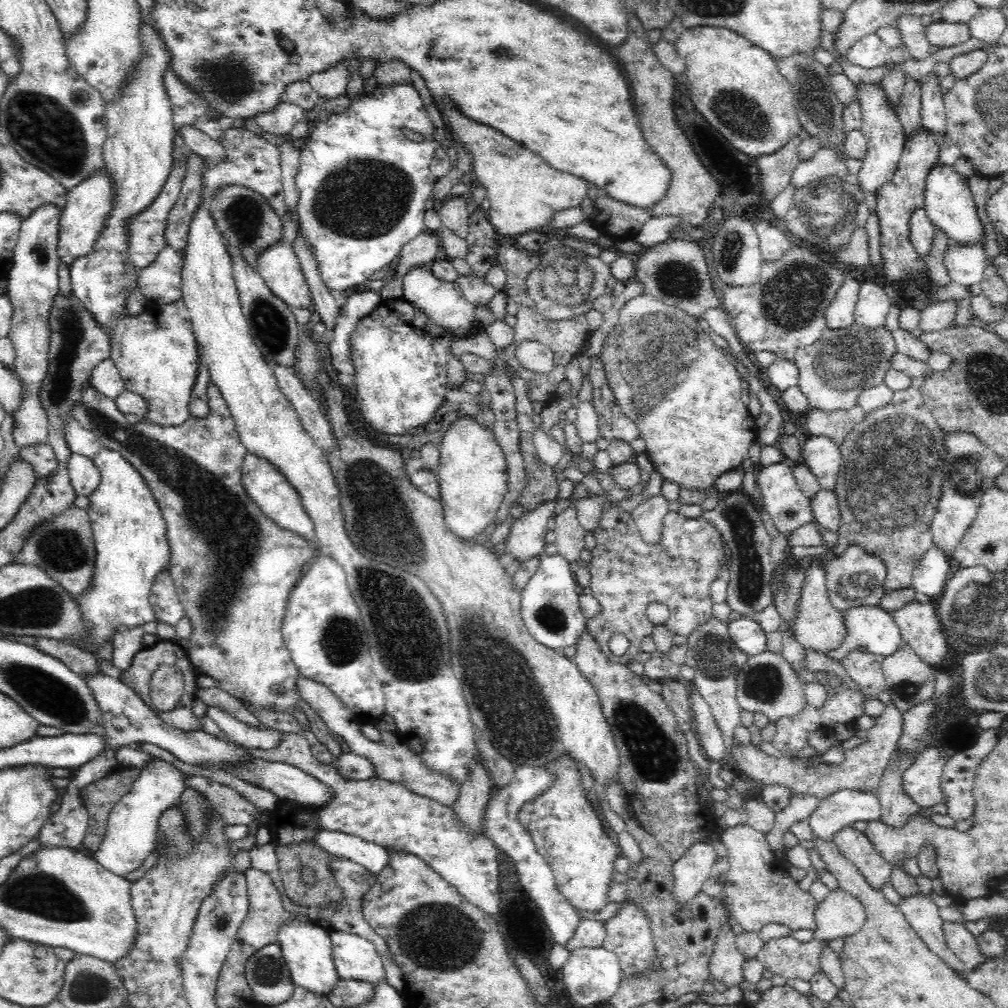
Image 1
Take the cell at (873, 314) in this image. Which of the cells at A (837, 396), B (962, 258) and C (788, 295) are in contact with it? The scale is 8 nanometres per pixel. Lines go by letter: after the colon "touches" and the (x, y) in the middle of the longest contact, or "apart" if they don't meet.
A: touches (868, 327)
B: apart
C: apart

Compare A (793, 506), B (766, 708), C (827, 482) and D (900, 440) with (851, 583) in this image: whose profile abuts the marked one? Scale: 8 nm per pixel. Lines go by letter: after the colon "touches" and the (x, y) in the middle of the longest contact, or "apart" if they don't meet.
A: apart
B: apart
C: apart
D: touches (873, 556)

